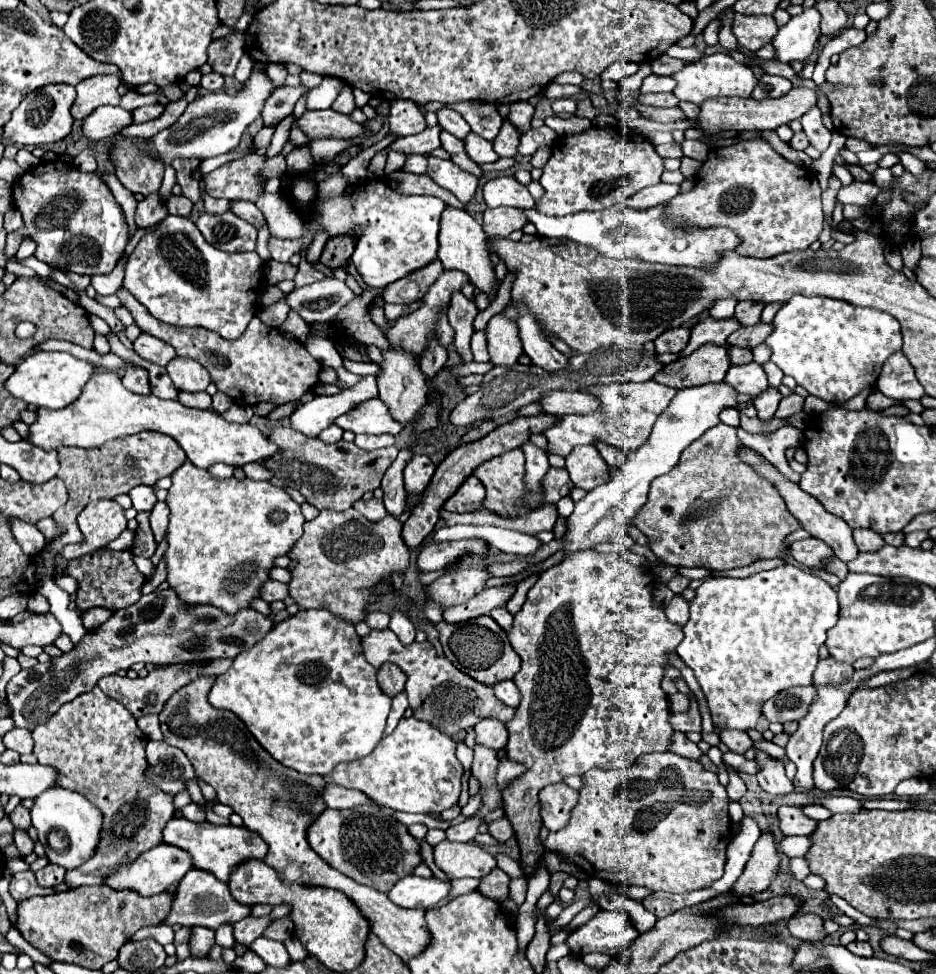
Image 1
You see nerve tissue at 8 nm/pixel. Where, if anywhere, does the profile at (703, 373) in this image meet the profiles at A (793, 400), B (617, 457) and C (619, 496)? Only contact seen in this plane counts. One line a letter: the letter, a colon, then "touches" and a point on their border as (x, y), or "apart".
A: apart
B: apart
C: touches (700, 384)

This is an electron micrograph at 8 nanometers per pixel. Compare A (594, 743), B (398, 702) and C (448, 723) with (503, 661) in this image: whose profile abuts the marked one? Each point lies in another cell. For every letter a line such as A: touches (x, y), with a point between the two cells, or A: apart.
A: touches (516, 653)
B: apart
C: touches (465, 673)

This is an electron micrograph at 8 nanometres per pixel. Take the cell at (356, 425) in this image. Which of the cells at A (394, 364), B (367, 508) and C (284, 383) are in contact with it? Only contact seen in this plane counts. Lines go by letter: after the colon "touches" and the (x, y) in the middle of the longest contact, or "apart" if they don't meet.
A: touches (390, 414)
B: apart
C: apart

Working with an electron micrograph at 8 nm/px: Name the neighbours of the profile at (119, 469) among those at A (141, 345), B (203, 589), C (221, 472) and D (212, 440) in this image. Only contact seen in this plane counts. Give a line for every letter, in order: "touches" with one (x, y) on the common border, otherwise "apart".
A: apart
B: touches (177, 468)
C: apart
D: touches (130, 434)

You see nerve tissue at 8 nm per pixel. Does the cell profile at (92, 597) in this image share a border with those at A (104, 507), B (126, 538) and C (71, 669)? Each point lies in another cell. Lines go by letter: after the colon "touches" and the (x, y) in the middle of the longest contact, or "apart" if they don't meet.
A: touches (86, 554)
B: touches (119, 549)
C: touches (128, 606)

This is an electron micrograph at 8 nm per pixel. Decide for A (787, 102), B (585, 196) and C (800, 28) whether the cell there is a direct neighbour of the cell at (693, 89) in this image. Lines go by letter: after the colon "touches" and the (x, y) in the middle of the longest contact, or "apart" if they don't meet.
A: touches (725, 96)
B: apart
C: apart

